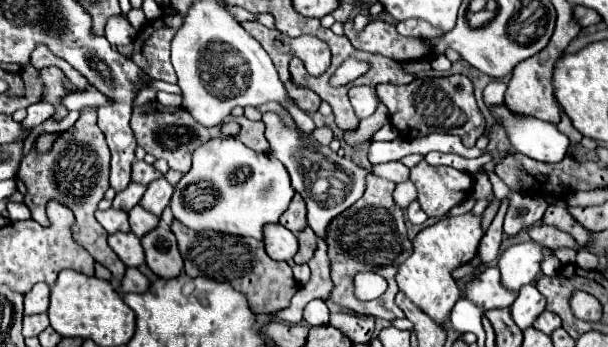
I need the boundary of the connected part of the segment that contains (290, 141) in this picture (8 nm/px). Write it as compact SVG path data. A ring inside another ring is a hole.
M266 112L262 115L265 123L265 137L269 139L271 153L287 167L291 175L291 185L307 203L307 223L321 237L327 237L329 221L349 209L355 201L359 201L365 193L365 177L371 169L357 165L351 159L341 159L337 153L327 149L317 149L311 133L303 133L297 127L289 127L277 113ZM325 179L325 181L323 181Z

